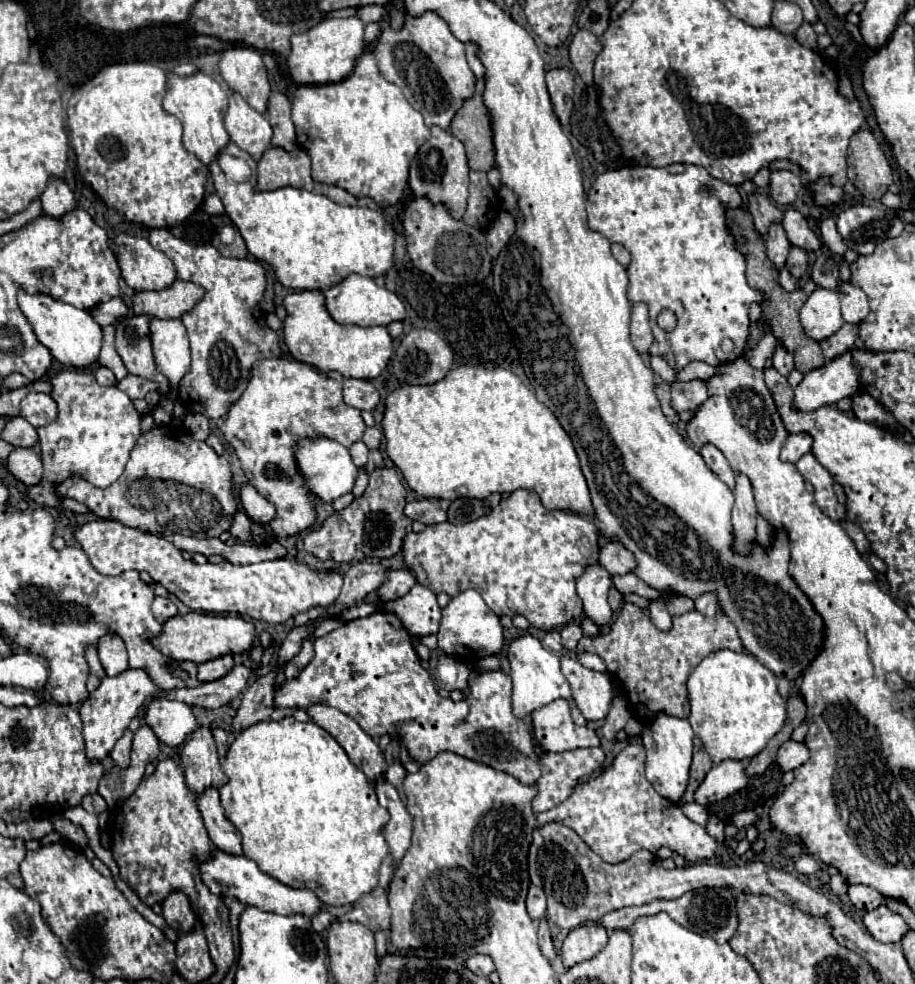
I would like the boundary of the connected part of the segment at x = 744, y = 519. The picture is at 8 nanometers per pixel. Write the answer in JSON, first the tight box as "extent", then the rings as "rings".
{"extent":[733,474,755,552],"rings":[[[735,474],[735,504],[733,504],[733,530],[735,530],[735,550],[749,552],[755,542],[755,500],[751,482],[745,474]]]}

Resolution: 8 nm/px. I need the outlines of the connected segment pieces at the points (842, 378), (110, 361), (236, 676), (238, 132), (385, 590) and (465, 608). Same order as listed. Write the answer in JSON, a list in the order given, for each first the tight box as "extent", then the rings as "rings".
[{"extent":[793,352,857,412],"rings":[[[845,352],[803,376],[803,380],[795,386],[793,410],[811,412],[827,404],[837,404],[839,400],[853,396],[857,390],[857,368],[853,368],[853,360],[849,352]]]},{"extent":[99,324,129,380],"rings":[[[115,324],[111,326],[105,326],[103,328],[105,336],[103,336],[103,348],[101,348],[101,356],[99,356],[99,364],[101,366],[107,366],[113,370],[115,378],[117,380],[123,380],[129,372],[121,360],[121,356],[115,352],[115,346],[113,346],[113,334],[115,334]]]},{"extent":[155,666,251,708],"rings":[[[235,666],[229,674],[225,674],[219,680],[205,682],[197,688],[173,688],[173,690],[161,690],[155,698],[165,700],[181,700],[189,706],[203,706],[203,708],[219,708],[223,704],[229,704],[233,698],[237,698],[243,688],[247,686],[251,678],[251,670],[245,666]]]},{"extent":[225,94,271,160],"rings":[[[231,94],[229,110],[225,114],[225,128],[241,150],[249,152],[253,160],[261,160],[263,152],[271,148],[271,124],[269,120],[253,110],[239,94]]]},{"extent":[377,570,415,610],"rings":[[[387,570],[385,580],[377,588],[377,596],[379,596],[377,608],[381,610],[381,604],[405,596],[413,588],[413,584],[415,584],[415,578],[411,576],[409,570]]]},{"extent":[439,590,503,660],"rings":[[[465,590],[459,596],[451,598],[451,602],[443,608],[443,618],[439,626],[439,648],[457,660],[471,660],[471,658],[485,658],[495,656],[503,650],[503,626],[499,616],[485,604],[477,590]]]}]

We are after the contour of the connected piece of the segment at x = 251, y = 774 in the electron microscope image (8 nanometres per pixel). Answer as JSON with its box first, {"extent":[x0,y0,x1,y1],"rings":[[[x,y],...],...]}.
{"extent":[219,716,389,906],"rings":[[[293,716],[277,722],[257,722],[233,740],[221,768],[229,778],[219,788],[225,816],[243,836],[243,856],[255,860],[263,872],[293,888],[313,888],[327,906],[355,904],[361,894],[377,886],[381,860],[389,852],[383,838],[389,812],[377,802],[365,774],[353,766],[327,730],[315,722],[299,722]]]}

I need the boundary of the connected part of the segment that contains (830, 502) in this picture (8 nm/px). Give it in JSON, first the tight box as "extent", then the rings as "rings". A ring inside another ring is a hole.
{"extent":[795,452,845,522],"rings":[[[807,452],[805,456],[801,456],[795,462],[795,468],[799,470],[799,474],[809,480],[815,488],[815,500],[819,504],[819,508],[835,522],[845,518],[845,506],[837,502],[835,492],[833,492],[833,478],[831,474],[817,462],[817,458]]]}

